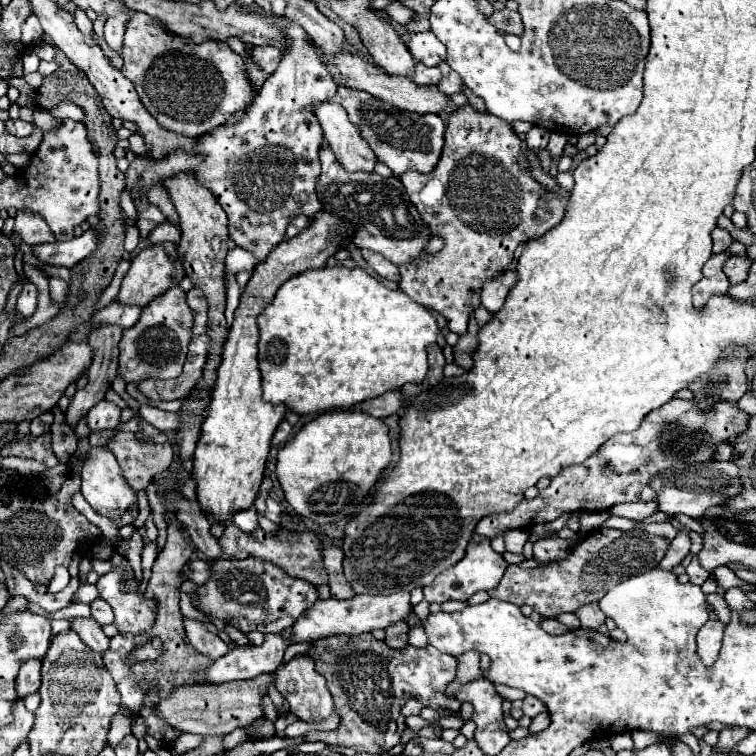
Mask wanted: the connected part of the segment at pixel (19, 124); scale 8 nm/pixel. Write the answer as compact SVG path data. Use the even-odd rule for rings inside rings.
M8 119L6 121L6 131L10 131L16 137L28 137L34 129L36 129L34 123L28 123L28 121L22 121L22 119L18 119L18 121Z

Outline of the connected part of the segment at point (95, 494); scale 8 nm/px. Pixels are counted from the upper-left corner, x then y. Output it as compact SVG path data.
M90 447L90 451L82 457L82 495L90 503L90 507L110 519L120 517L128 507L136 503L134 491L126 485L126 479L122 477L122 471L118 467L118 461L114 455L104 447Z

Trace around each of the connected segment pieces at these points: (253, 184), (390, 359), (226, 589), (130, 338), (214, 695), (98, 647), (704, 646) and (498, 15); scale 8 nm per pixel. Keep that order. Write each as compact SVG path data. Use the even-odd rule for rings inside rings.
M288 21L282 31L286 35L286 45L288 45L284 51L284 57L282 57L278 69L262 85L260 95L254 99L256 105L252 105L246 111L246 117L238 125L224 125L212 133L202 135L202 139L200 139L202 143L198 143L198 149L194 149L194 153L190 151L190 155L186 151L172 151L162 163L154 163L148 155L144 159L137 156L129 165L125 172L125 187L131 191L137 208L138 216L135 223L140 229L142 237L146 237L158 223L166 221L166 217L160 213L160 209L156 209L154 205L148 203L147 193L150 185L162 183L166 177L170 177L178 171L196 173L198 179L202 181L202 185L208 187L216 195L218 203L222 205L222 209L228 215L230 237L234 239L234 243L238 247L254 253L254 257L258 261L266 259L268 253L272 249L276 249L278 243L284 241L286 227L294 215L304 213L308 217L314 217L314 213L320 211L320 201L316 197L316 183L318 183L318 175L320 175L318 151L322 145L322 127L320 127L316 115L312 113L312 103L332 99L336 95L338 85L334 83L334 79L330 79L330 73L328 73L326 65L320 61L312 39L306 35L306 31L302 27L298 27L298 23Z
M322 267L322 269L314 269L314 271L304 271L304 273L288 279L278 289L274 301L258 317L258 327L260 327L258 361L260 361L260 373L262 373L262 397L268 403L286 403L286 407L290 407L298 415L324 413L324 411L336 409L336 407L350 407L350 405L356 405L360 401L380 397L388 391L398 391L404 383L420 383L428 373L428 361L426 361L428 351L426 349L430 345L434 345L438 341L438 335L440 335L438 321L426 307L422 307L420 303L414 303L414 299L410 299L400 289L388 289L376 277L372 277L368 271L364 271L360 267L354 267L354 269Z
M218 559L212 563L212 571L214 575L210 581L196 589L198 609L216 619L234 623L234 627L244 633L282 633L284 629L290 629L294 621L318 601L316 587L310 587L310 583L304 579L290 579L280 567L264 559Z
M172 287L170 291L158 295L158 299L150 301L140 321L124 331L120 341L120 363L118 373L124 377L126 383L140 383L142 379L172 379L182 373L188 343L192 337L192 323L194 311L186 303L186 293L180 287Z
M262 673L246 681L230 681L220 685L182 685L172 689L162 697L152 709L170 727L182 733L198 735L228 735L238 727L248 727L250 723L264 717L262 699L268 695L268 687L274 683L274 673Z
M80 617L80 619L72 619L70 621L72 625L72 629L80 635L80 639L90 647L90 649L94 649L96 653L106 653L108 649L110 649L110 639L104 635L104 631L102 631L102 627L94 621L94 619L84 619L84 617Z
M710 617L704 627L698 631L698 655L706 665L714 663L722 645L722 635L724 635L724 625L718 617Z
M502 9L502 11L494 11L490 17L490 23L502 31L502 33L512 33L512 35L522 35L524 27L522 27L522 21L520 21L520 15L516 11L510 11L510 9Z

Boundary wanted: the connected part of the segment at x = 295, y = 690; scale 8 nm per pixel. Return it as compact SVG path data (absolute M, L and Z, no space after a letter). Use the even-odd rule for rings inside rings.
M296 655L290 663L278 667L276 669L276 683L274 685L284 695L284 699L288 701L290 713L296 715L300 721L320 723L320 721L336 715L336 707L332 703L330 691L326 687L326 679L320 673L316 673L314 661L310 657L306 657L306 655Z

